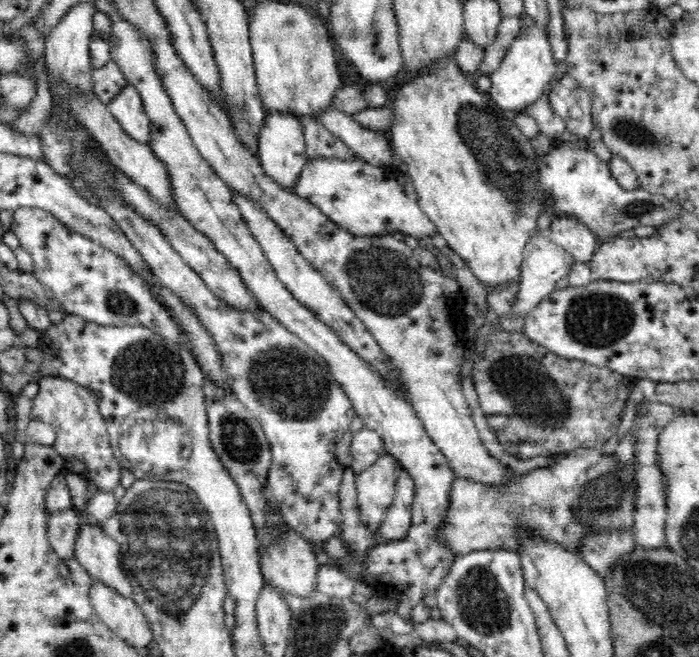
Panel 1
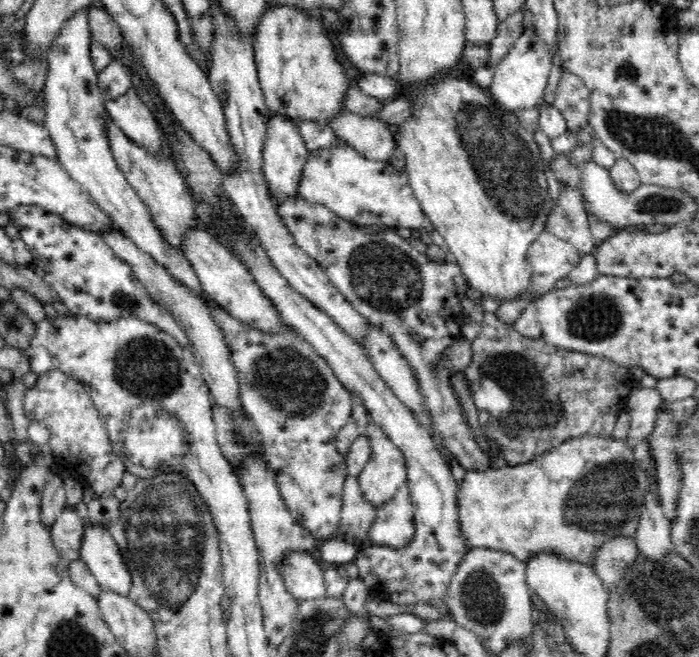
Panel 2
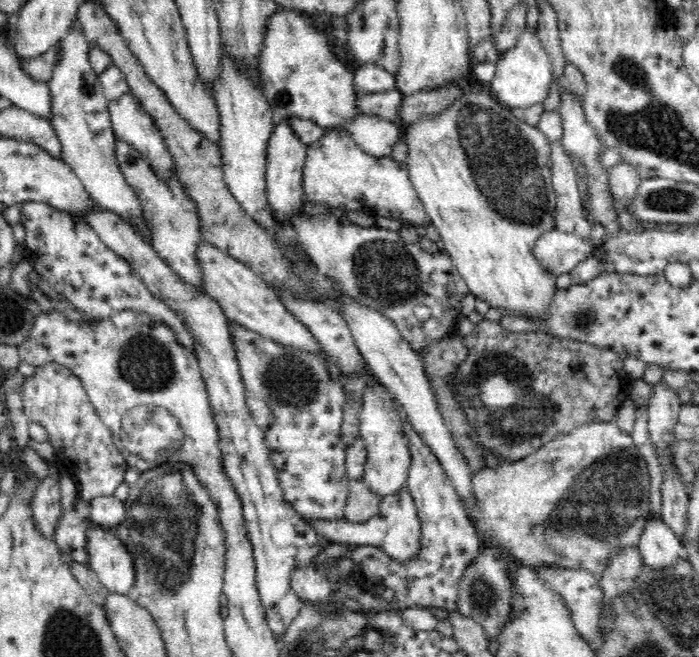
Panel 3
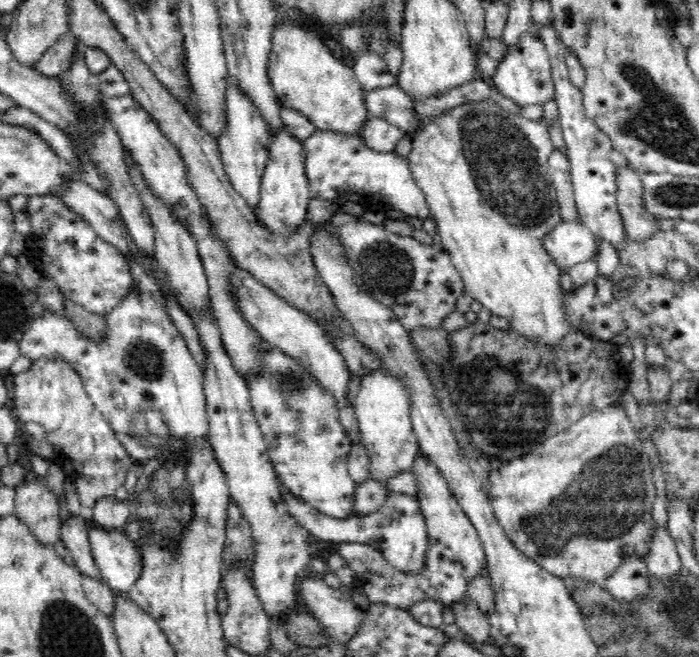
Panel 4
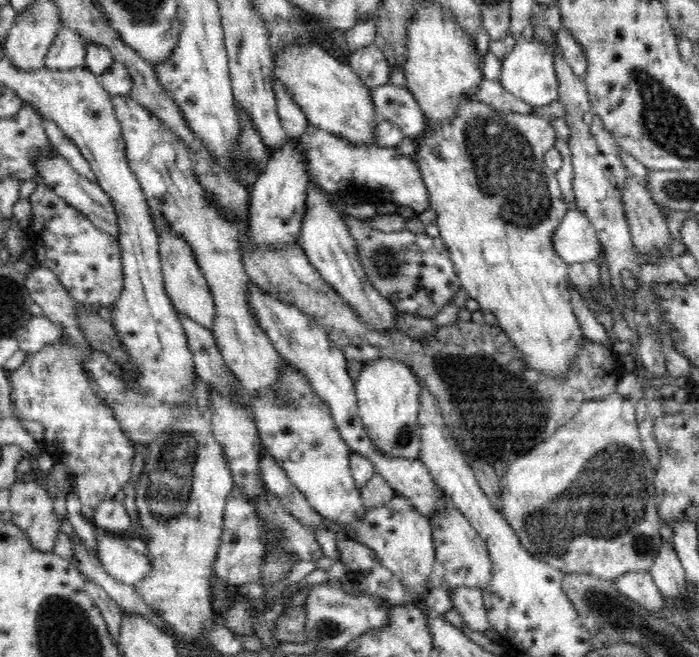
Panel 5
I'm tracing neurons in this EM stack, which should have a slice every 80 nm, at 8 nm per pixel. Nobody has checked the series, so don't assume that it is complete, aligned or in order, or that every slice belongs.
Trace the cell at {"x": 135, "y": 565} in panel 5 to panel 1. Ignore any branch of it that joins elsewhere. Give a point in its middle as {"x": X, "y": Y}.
{"x": 99, "y": 554}

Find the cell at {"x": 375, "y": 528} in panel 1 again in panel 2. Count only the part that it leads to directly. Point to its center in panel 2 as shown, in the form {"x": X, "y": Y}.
{"x": 387, "y": 473}

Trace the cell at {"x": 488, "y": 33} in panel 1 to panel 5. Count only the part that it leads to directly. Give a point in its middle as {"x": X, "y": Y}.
{"x": 458, "y": 0}

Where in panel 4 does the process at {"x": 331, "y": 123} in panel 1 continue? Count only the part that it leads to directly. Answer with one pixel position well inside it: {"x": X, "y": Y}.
{"x": 379, "y": 134}

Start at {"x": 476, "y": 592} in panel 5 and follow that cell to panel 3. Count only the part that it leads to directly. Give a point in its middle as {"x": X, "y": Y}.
{"x": 472, "y": 640}

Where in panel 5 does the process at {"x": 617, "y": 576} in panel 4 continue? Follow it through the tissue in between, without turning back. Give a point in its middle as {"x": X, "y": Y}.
{"x": 640, "y": 587}

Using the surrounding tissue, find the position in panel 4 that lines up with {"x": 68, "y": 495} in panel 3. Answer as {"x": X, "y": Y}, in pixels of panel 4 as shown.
{"x": 68, "y": 495}

